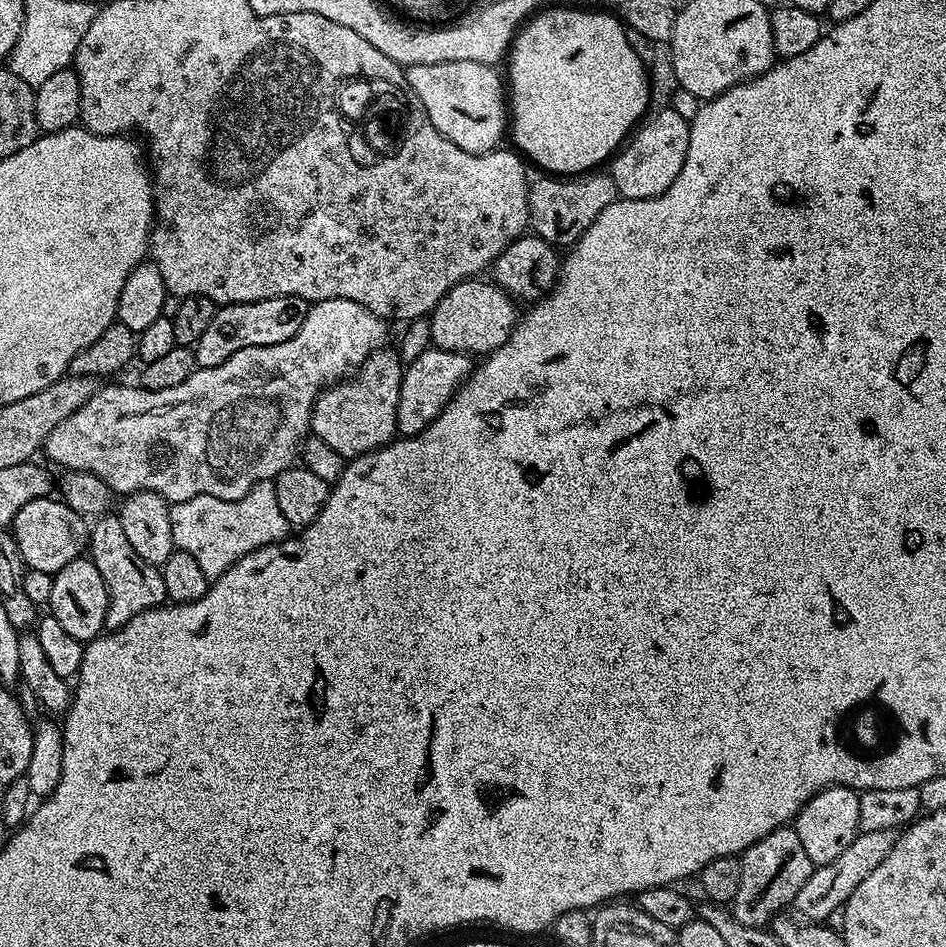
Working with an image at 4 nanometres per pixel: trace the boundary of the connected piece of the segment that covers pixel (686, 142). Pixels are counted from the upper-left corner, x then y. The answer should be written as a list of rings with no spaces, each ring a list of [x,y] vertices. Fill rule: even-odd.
[[[670,106],[657,111],[656,117],[645,119],[635,129],[623,150],[611,157],[610,175],[617,193],[626,200],[655,200],[680,176],[690,150],[689,121],[680,117]]]

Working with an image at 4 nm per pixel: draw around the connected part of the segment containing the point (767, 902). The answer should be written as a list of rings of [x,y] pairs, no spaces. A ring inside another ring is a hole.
[[[785,826],[766,834],[740,853],[740,881],[738,894],[732,900],[730,911],[742,926],[759,928],[767,925],[777,914],[783,913],[791,905],[793,898],[802,890],[806,878],[810,878],[813,862],[810,854],[802,850],[795,827]]]

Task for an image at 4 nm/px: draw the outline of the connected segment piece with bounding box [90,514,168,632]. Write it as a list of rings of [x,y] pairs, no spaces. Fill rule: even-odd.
[[[101,515],[91,525],[90,558],[94,566],[98,566],[98,574],[102,574],[102,582],[106,582],[108,609],[104,626],[107,631],[117,632],[122,626],[126,626],[126,622],[130,622],[130,618],[151,608],[159,608],[168,600],[166,582],[161,569],[140,558],[137,551],[130,546],[129,539],[122,530],[119,515]]]

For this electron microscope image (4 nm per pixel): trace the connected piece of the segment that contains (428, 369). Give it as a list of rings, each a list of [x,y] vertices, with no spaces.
[[[435,346],[425,347],[424,352],[418,354],[418,358],[404,370],[402,390],[398,394],[397,433],[401,437],[416,436],[426,430],[443,414],[444,407],[452,401],[452,395],[472,375],[473,367],[474,360],[471,355],[442,350]]]

